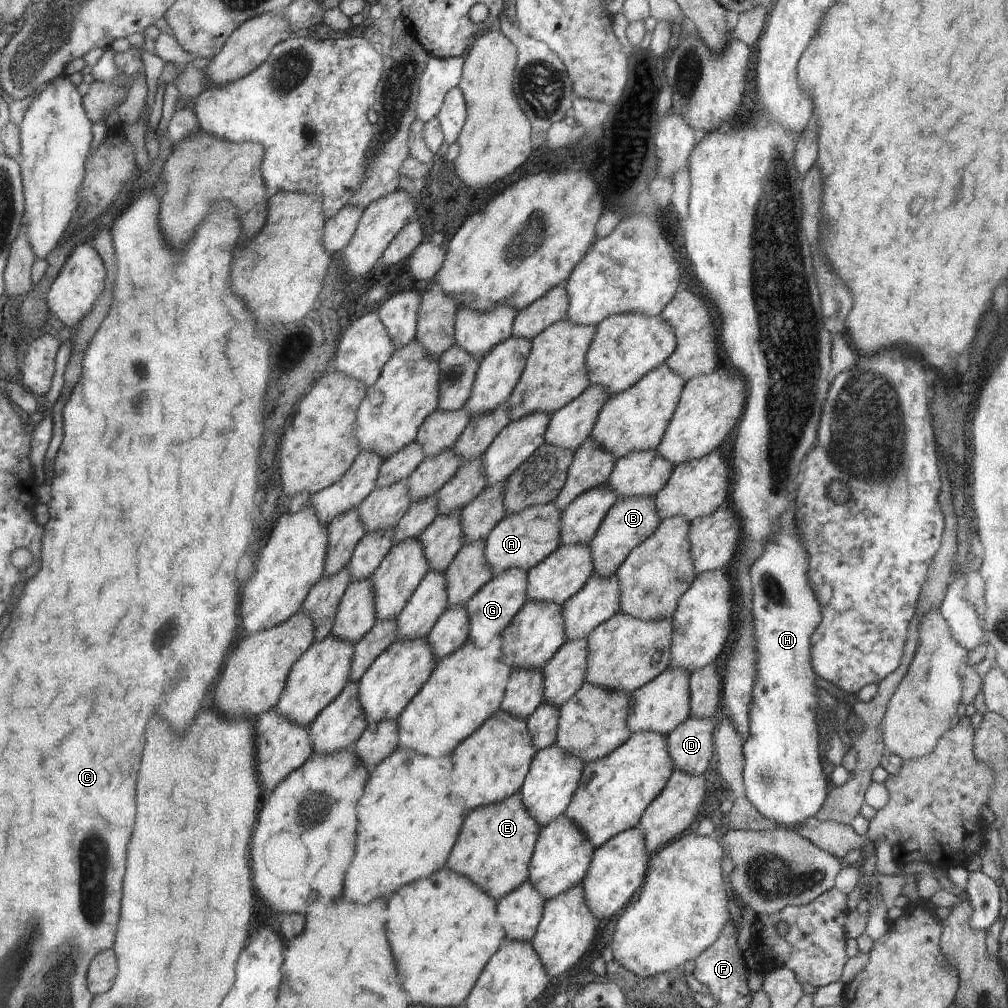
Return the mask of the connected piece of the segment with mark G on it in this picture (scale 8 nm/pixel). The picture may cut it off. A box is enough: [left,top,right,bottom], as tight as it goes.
[466,568,528,647]

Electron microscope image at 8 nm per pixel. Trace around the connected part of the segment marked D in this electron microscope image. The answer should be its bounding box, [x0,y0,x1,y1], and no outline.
[666,717,714,776]

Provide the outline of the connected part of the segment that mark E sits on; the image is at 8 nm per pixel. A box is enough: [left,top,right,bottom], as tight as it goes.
[448,793,542,901]

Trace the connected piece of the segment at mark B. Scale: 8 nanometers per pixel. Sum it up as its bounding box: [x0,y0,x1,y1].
[589,496,661,577]

